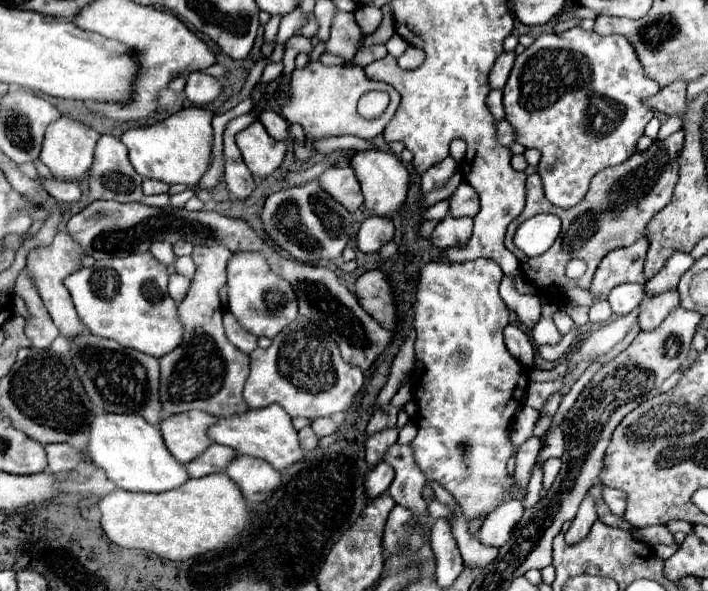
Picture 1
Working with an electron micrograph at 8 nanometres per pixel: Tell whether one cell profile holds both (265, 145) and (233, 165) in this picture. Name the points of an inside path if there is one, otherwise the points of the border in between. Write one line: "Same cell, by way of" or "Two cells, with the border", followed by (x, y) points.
Two cells, with the border (257, 120), (249, 127), (242, 129), (235, 136), (235, 142), (241, 151), (244, 163), (250, 170), (255, 182), (257, 182)

